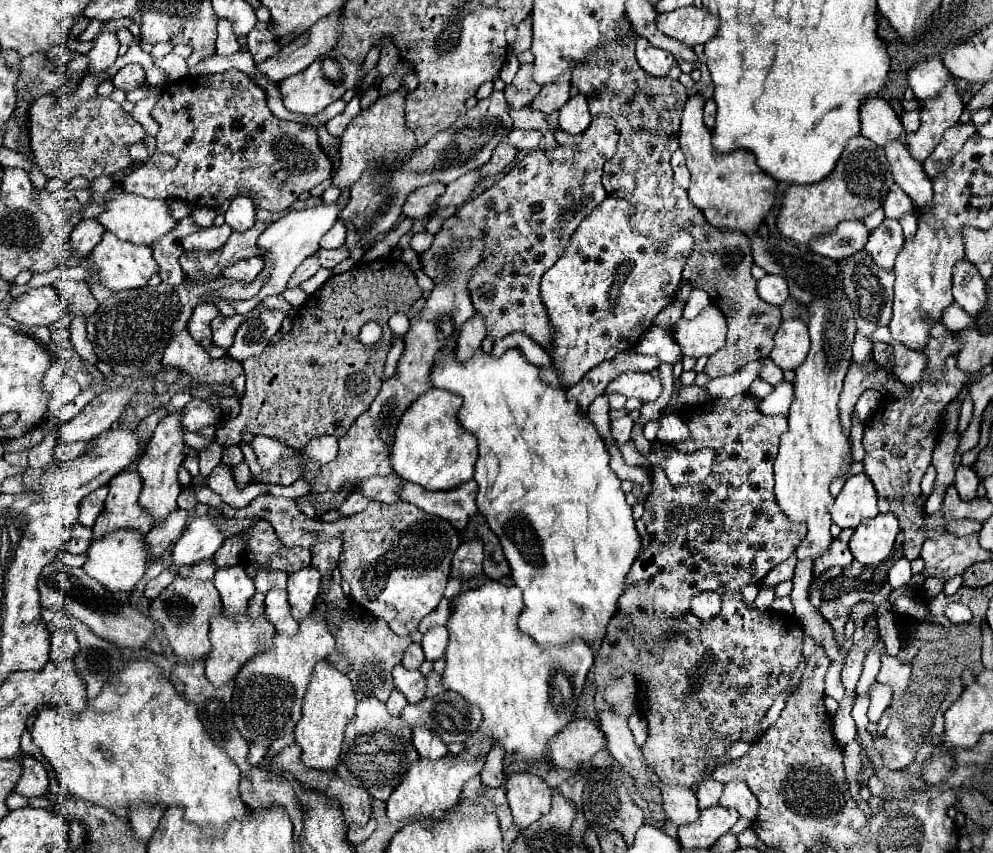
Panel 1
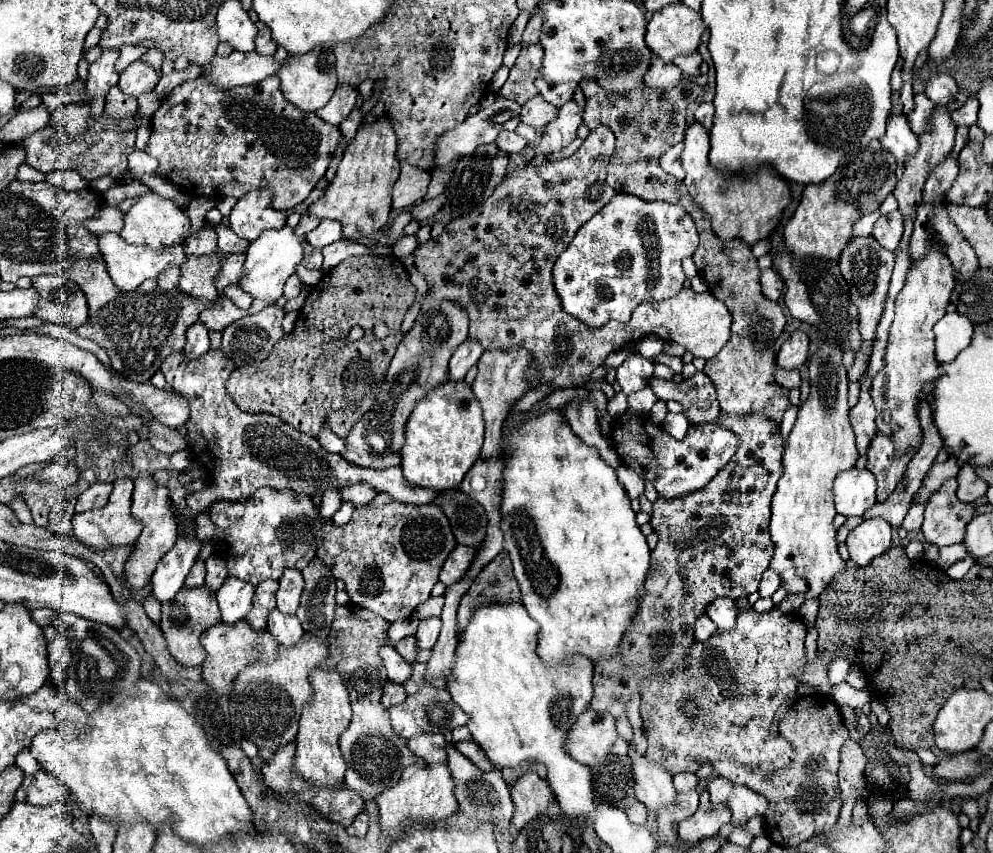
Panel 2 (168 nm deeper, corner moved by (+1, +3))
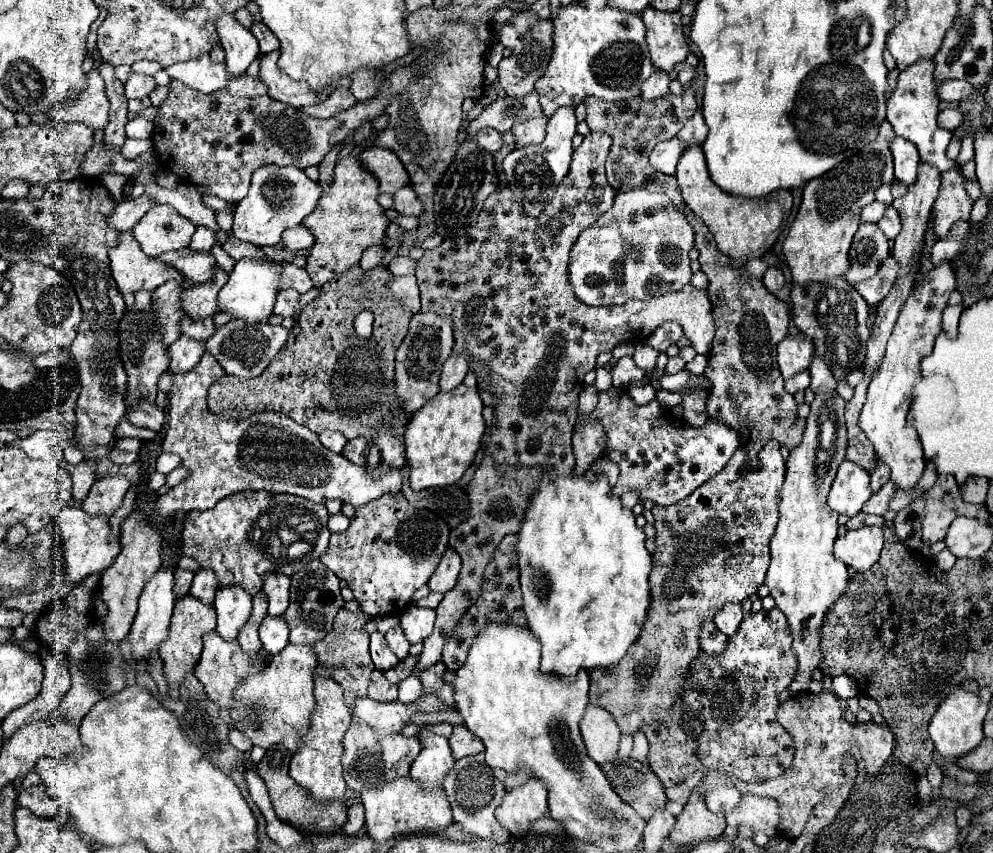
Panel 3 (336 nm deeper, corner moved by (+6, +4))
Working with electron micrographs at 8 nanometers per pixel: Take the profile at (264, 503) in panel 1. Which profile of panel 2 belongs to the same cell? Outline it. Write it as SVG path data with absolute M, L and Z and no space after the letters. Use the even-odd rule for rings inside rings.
M377 494L373 502L357 506L353 518L343 526L333 524L331 520L325 522L321 526L321 534L323 540L317 542L317 556L325 560L325 564L331 568L337 580L345 582L345 590L351 602L381 614L387 622L399 622L413 616L415 608L431 596L433 586L439 582L439 572L443 568L443 562L455 548L455 538L449 520L445 518L439 506L403 504L389 498L389 494Z

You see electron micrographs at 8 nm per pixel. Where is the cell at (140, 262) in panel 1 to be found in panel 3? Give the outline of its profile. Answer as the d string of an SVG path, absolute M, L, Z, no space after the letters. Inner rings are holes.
M124 231L118 247L110 251L110 269L120 293L136 293L140 289L152 291L170 279L184 281L184 275L176 273L176 269L144 255L132 231Z

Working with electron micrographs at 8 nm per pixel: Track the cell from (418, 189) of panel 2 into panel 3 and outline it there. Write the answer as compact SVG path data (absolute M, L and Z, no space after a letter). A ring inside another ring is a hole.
M368 147L362 153L358 153L364 169L374 173L374 177L380 183L382 193L396 193L396 189L406 187L408 173L402 165L402 161L392 153L390 149L380 149L380 147Z

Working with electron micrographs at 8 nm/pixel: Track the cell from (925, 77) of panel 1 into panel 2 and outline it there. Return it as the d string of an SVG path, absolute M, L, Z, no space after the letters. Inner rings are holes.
M939 72L931 76L925 84L925 96L935 104L947 104L955 92L957 92L957 82L947 72Z

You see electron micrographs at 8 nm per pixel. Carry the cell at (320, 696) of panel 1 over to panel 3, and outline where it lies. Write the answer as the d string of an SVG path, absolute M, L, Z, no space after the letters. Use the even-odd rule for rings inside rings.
M316 677L314 681L314 697L316 697L316 709L312 713L310 721L310 731L304 737L300 749L292 755L290 761L290 777L308 791L310 797L318 801L346 801L346 783L342 777L342 737L346 729L350 727L352 713L348 705L344 703L344 691L342 687L332 681L330 677Z

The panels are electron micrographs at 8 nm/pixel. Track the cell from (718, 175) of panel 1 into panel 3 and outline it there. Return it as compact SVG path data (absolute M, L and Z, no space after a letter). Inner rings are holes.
M688 147L684 157L678 161L676 179L680 185L682 199L686 207L700 217L712 231L718 249L732 259L756 259L762 257L778 239L780 225L786 213L792 211L790 191L774 191L764 199L744 199L722 191L708 175L704 153L700 147Z

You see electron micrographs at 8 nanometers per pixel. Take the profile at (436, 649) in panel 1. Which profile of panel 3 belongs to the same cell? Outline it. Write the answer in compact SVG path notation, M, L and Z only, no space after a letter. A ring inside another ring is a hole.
M410 607L402 613L400 625L410 643L418 643L424 637L428 637L434 629L436 611L434 609L422 609L422 607Z

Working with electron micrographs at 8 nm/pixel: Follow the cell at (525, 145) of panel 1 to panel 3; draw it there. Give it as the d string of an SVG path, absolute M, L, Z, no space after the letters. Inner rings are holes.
M480 129L480 131L474 135L474 141L478 143L480 149L490 151L490 153L498 151L498 149L504 145L502 135L500 135L496 129Z

